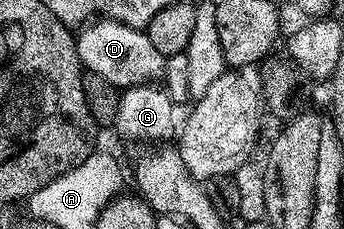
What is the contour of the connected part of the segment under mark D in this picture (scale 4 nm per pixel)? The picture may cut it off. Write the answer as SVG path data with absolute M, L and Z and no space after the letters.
M99 17L79 30L82 31L76 34L78 59L89 73L99 74L108 84L119 88L141 86L163 77L163 56L152 48L152 40L139 27Z

